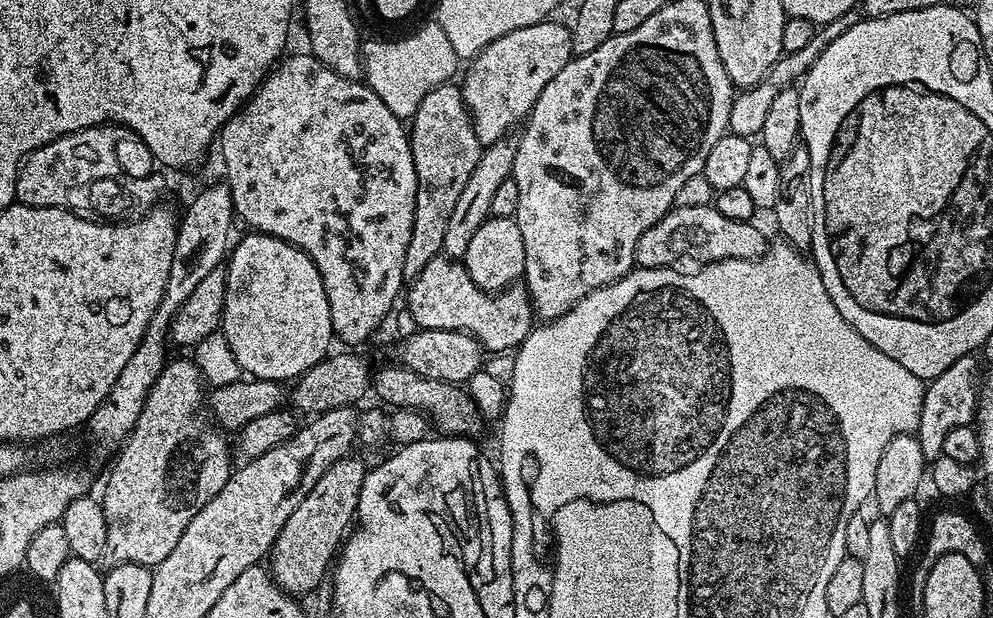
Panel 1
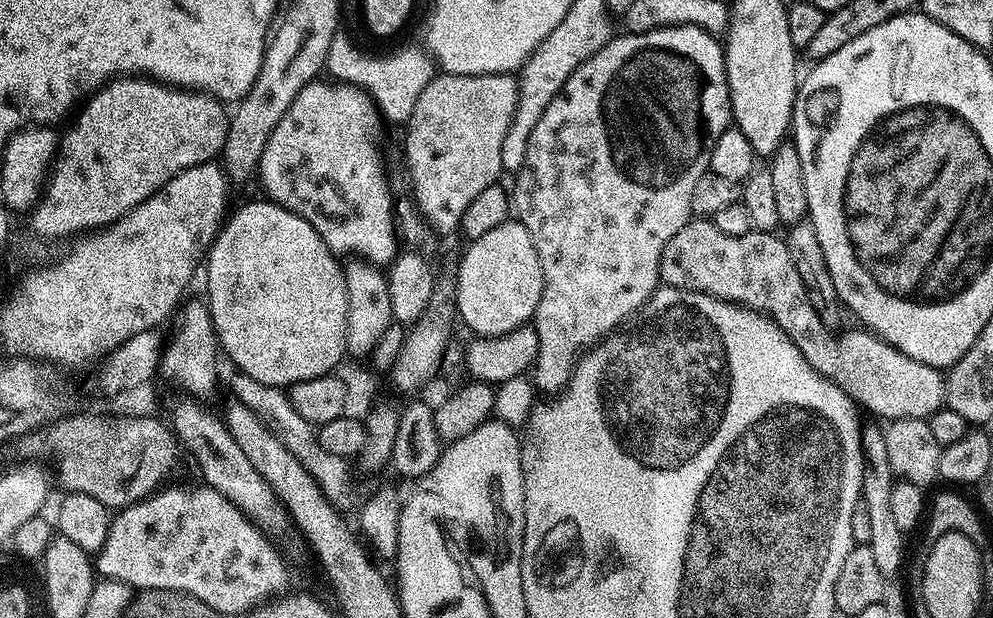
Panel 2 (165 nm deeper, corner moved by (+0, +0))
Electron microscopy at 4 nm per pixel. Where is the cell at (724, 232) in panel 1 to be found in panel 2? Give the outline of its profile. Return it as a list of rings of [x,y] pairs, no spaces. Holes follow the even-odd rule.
[[[693,218],[689,220],[670,242],[666,242],[666,250],[660,259],[660,279],[669,288],[685,288],[691,292],[701,292],[715,300],[729,300],[742,308],[753,308],[768,316],[781,328],[802,350],[802,358],[818,370],[827,380],[832,380],[857,405],[873,412],[881,421],[901,420],[902,418],[918,418],[923,420],[945,405],[945,373],[934,366],[926,366],[926,362],[918,362],[906,354],[902,354],[892,344],[887,344],[875,332],[844,332],[836,336],[826,327],[822,318],[814,314],[814,306],[810,306],[810,298],[806,295],[806,286],[802,286],[802,278],[798,278],[798,270],[794,270],[794,262],[788,253],[787,243],[779,240],[779,235],[755,230],[746,234],[722,234],[711,219]]]

